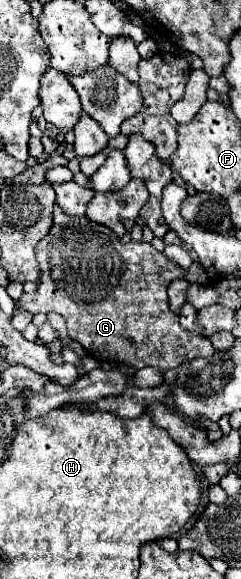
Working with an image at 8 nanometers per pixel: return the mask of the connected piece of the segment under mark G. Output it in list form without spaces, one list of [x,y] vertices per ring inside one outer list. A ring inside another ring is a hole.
[[[58,205],[54,207],[54,225],[50,233],[38,243],[36,247],[36,259],[42,269],[40,287],[36,293],[22,295],[16,303],[18,309],[30,311],[30,313],[60,313],[68,327],[68,337],[72,341],[78,341],[90,357],[114,365],[134,365],[136,369],[154,367],[162,375],[170,369],[180,367],[184,361],[196,359],[196,357],[210,357],[214,353],[214,347],[210,339],[190,333],[180,327],[178,315],[170,311],[168,307],[168,285],[186,275],[188,279],[192,273],[186,273],[170,261],[164,253],[156,251],[150,243],[136,243],[130,241],[128,245],[122,245],[118,235],[112,233],[104,225],[96,225],[88,221],[86,217],[70,217],[64,215]]]

